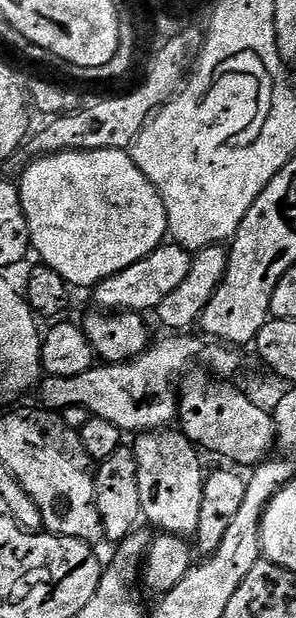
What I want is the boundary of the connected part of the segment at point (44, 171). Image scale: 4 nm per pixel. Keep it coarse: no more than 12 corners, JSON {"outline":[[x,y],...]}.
{"outline":[[127,150],[34,159],[32,251],[94,288],[168,237]]}

